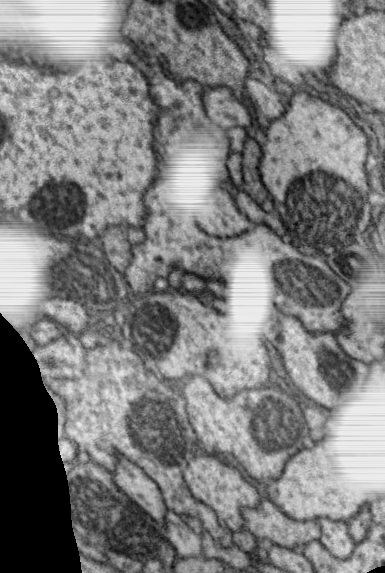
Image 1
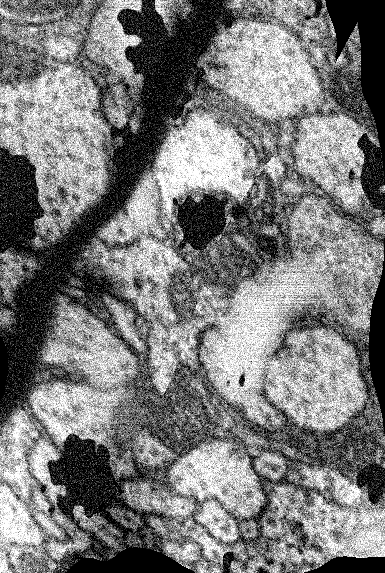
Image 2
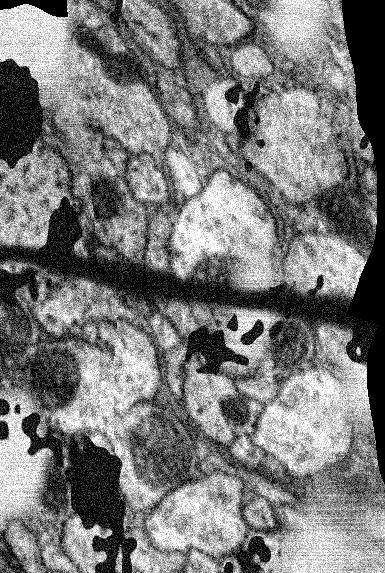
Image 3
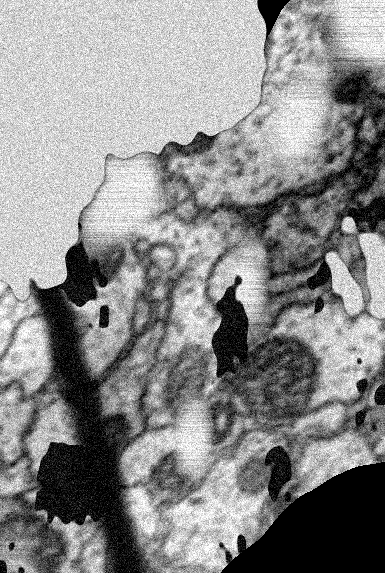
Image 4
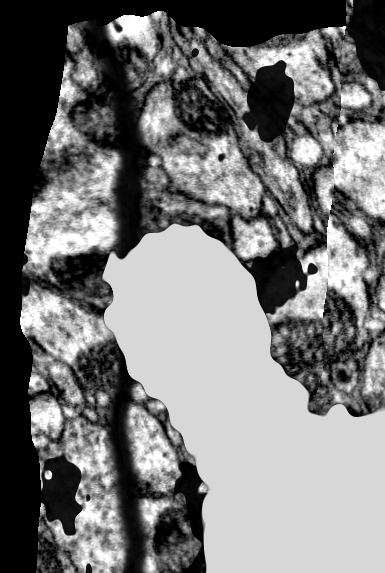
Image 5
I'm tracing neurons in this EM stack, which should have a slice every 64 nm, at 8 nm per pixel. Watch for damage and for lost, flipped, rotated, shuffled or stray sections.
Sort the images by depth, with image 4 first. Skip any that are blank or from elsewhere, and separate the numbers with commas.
4, 1, 3, 2, 5

